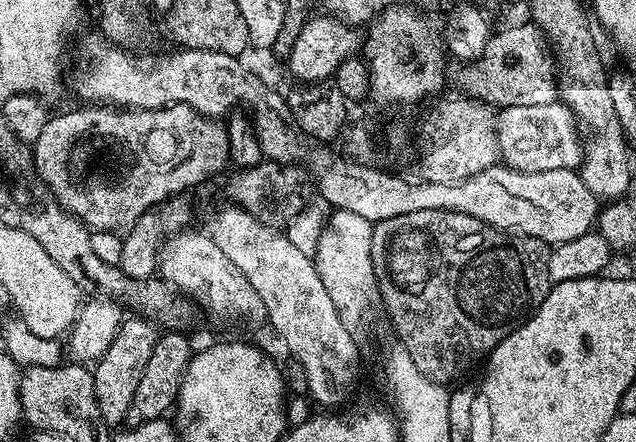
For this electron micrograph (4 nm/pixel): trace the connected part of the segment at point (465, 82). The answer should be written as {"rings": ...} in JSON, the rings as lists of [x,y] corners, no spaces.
{"rings":[[[533,24],[510,26],[499,34],[498,31],[491,33],[482,55],[474,62],[465,63],[461,69],[458,74],[461,93],[491,108],[559,101],[555,59],[543,33]]]}

